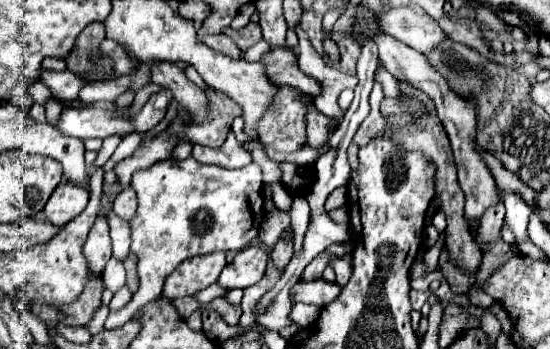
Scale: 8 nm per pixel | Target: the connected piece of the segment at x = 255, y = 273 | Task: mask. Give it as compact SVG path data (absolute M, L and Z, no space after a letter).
M243 248L222 270L218 281L227 289L245 289L255 284L267 268L267 254L261 248Z

